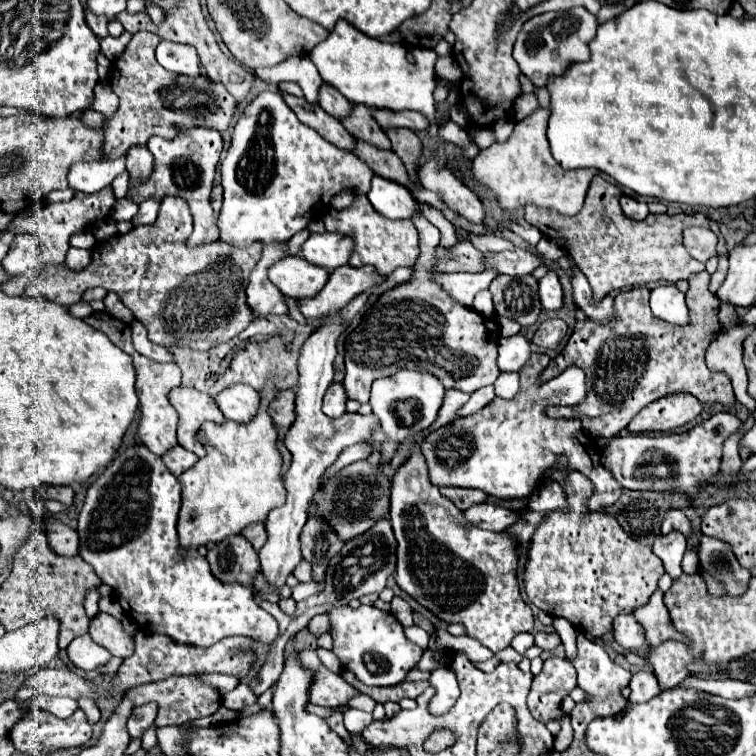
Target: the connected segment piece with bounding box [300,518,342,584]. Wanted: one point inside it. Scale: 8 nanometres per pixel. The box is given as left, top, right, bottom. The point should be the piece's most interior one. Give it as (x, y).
(319, 543)

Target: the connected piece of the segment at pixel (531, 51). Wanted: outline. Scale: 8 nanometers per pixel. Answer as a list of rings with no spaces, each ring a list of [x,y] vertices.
[[[574,8],[574,10],[566,10],[566,12],[540,14],[540,16],[530,18],[522,26],[518,40],[514,44],[512,56],[518,62],[522,74],[526,78],[530,78],[530,82],[536,88],[546,88],[548,78],[566,74],[566,70],[574,62],[590,60],[588,42],[596,36],[596,28],[598,28],[596,16],[590,14],[588,10],[582,10],[582,8]]]

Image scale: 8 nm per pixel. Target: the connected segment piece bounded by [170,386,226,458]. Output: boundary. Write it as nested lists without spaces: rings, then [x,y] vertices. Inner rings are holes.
[[[178,386],[170,392],[170,404],[178,410],[180,414],[180,424],[178,424],[178,442],[194,452],[198,458],[204,454],[204,446],[198,442],[196,434],[202,428],[206,420],[212,420],[216,424],[222,424],[226,418],[220,412],[218,404],[214,398],[208,398],[208,394],[198,392],[194,388],[184,388]]]

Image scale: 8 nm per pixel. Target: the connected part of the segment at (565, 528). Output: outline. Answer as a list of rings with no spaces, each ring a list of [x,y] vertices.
[[[570,472],[562,488],[570,504],[570,512],[548,512],[546,520],[534,532],[524,572],[524,590],[528,600],[546,614],[568,620],[576,630],[592,638],[602,638],[604,634],[612,632],[612,620],[618,614],[634,612],[636,606],[644,606],[650,600],[650,594],[654,594],[658,580],[664,574],[664,566],[662,560],[652,552],[652,548],[632,540],[614,516],[608,516],[606,512],[590,514],[586,510],[586,502],[592,494],[592,484],[580,472]]]

